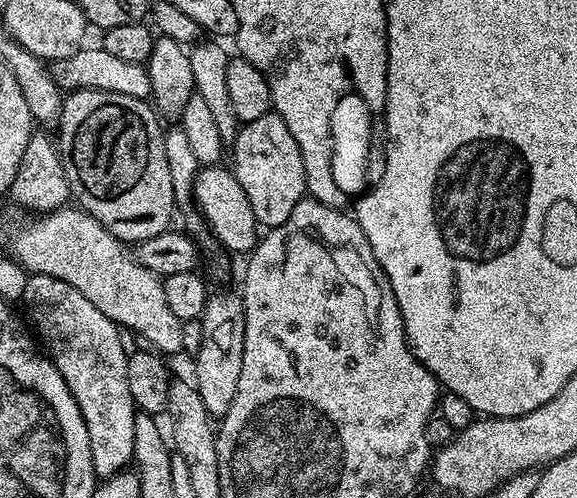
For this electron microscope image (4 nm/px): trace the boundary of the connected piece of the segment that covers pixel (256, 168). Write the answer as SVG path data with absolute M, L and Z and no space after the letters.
M269 112L265 116L257 116L257 120L244 122L238 127L238 134L231 147L229 158L231 154L232 164L230 165L233 167L237 184L241 184L241 188L245 188L245 196L249 196L249 204L253 208L256 223L263 228L274 228L285 224L285 220L289 220L289 216L293 213L293 208L297 208L299 201L307 194L307 177L305 164L301 160L301 148L297 148L297 140L293 140L293 132L285 128L285 120L281 120L279 114Z

